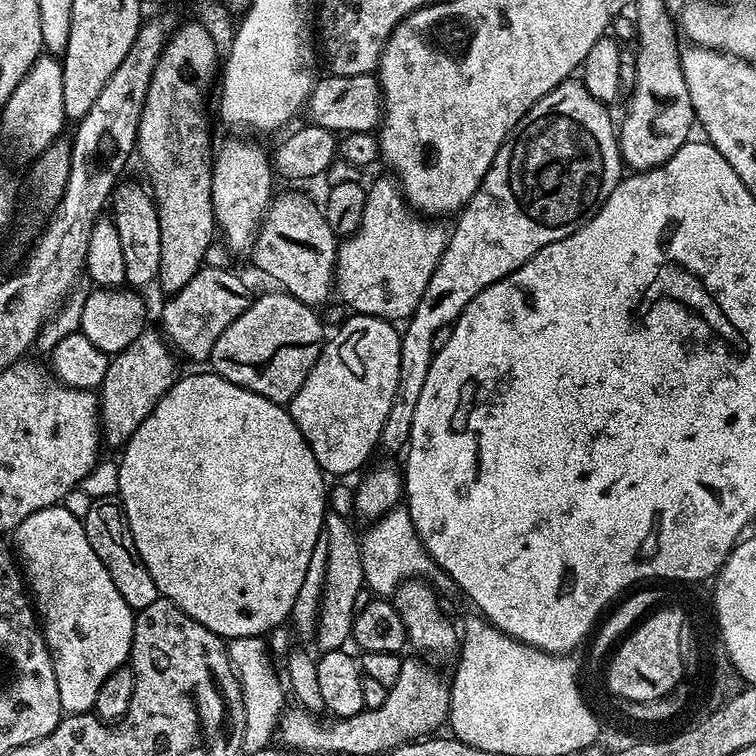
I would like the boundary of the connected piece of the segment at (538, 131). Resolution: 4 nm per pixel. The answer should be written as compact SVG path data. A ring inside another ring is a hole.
M569 78L563 80L558 86L554 86L554 90L550 90L550 94L543 96L539 102L533 106L527 114L520 119L516 129L508 135L502 142L502 146L498 150L498 154L494 158L494 162L490 166L490 170L486 170L486 178L482 178L482 182L478 186L478 190L468 199L468 203L460 209L455 217L456 229L451 229L448 245L444 247L442 258L438 262L438 266L434 270L434 274L430 274L430 282L426 282L426 290L422 294L422 298L418 302L416 309L412 311L411 316L406 321L406 327L403 329L400 337L400 369L398 370L398 390L394 394L394 406L390 406L390 414L386 418L386 426L380 435L379 447L385 448L388 452L397 452L397 454L405 451L408 435L410 434L410 426L414 422L414 409L418 406L418 398L422 395L422 385L426 383L426 374L430 370L430 362L435 353L434 334L443 327L453 325L456 319L462 314L462 310L466 310L466 306L470 306L470 302L474 302L474 298L478 298L478 294L482 294L482 290L486 290L486 286L490 286L494 282L498 282L502 278L506 278L514 270L518 270L518 266L522 266L530 258L534 258L534 254L538 254L538 250L542 250L550 242L558 242L562 238L566 238L570 234L574 234L574 230L586 223L594 214L598 214L598 210L606 202L606 198L610 198L610 194L614 190L614 186L620 183L622 179L622 161L620 158L620 142L618 139L618 128L614 123L614 116L610 113L609 105L603 104L598 98L594 98L594 94L590 94L590 90L586 90L583 79Z

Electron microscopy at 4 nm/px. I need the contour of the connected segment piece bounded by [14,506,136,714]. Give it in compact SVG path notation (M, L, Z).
M53 506L30 514L26 522L17 526L14 539L14 548L22 561L22 572L42 625L44 643L52 656L60 707L68 714L92 712L102 682L106 682L106 678L110 678L114 670L129 663L132 655L132 631L136 625L134 610L126 606L126 602L122 602L122 594L118 594L114 582L110 582L106 566L102 566L98 554L94 554L94 546L90 546L90 538L86 538L83 519L70 514L70 510L63 506Z

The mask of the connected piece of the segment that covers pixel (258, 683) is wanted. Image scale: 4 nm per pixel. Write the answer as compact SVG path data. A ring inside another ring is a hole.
M234 636L227 641L228 657L234 674L240 683L240 693L244 703L244 746L243 751L255 753L258 748L269 747L278 732L281 716L286 711L281 673L276 673L269 652L269 641L264 636ZM281 682L281 685L280 685Z

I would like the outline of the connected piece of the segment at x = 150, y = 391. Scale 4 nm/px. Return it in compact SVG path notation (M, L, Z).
M145 330L138 338L134 338L134 342L130 342L130 346L110 359L104 383L98 389L102 440L107 447L109 444L116 450L123 449L134 430L138 430L156 403L172 389L178 379L177 357L167 339L159 331L156 332Z

